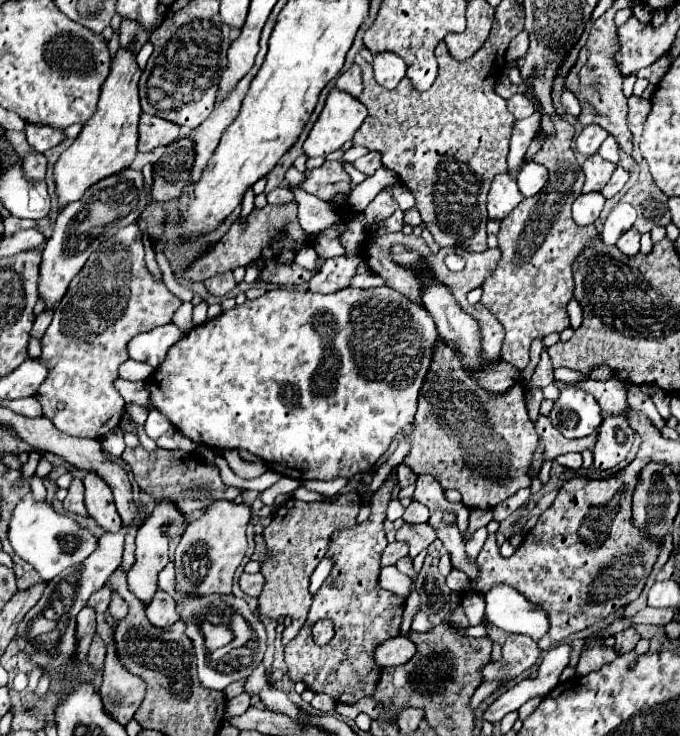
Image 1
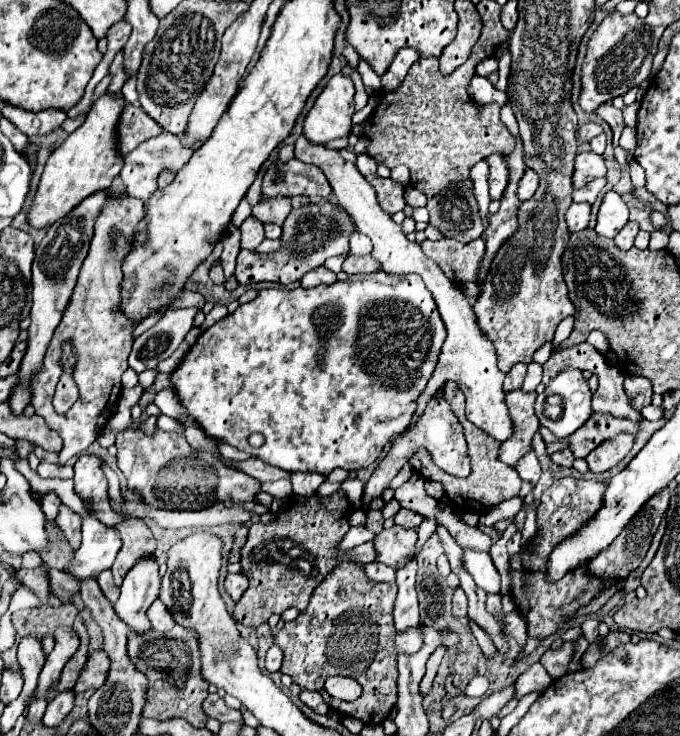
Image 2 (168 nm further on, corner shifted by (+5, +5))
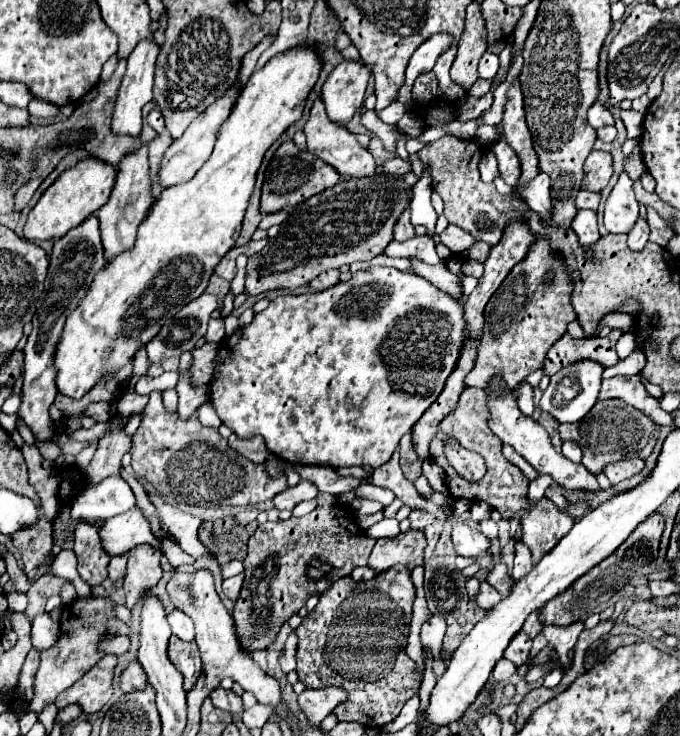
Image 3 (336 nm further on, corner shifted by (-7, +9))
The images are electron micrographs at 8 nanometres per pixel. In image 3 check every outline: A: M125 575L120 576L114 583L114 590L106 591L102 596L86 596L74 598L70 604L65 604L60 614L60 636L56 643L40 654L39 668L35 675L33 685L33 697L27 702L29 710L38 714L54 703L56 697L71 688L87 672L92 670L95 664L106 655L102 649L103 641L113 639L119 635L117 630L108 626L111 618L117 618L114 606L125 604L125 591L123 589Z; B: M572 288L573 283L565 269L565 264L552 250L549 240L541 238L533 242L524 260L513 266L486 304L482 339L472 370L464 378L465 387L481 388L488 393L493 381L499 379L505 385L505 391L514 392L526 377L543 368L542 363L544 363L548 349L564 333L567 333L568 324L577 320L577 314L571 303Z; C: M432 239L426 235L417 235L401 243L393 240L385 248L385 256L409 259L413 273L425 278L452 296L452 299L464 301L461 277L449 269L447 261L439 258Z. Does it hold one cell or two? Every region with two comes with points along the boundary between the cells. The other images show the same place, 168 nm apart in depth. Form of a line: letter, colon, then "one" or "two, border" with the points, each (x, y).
A: one
B: one
C: two, border (409, 259), (415, 257), (429, 264), (440, 261)

